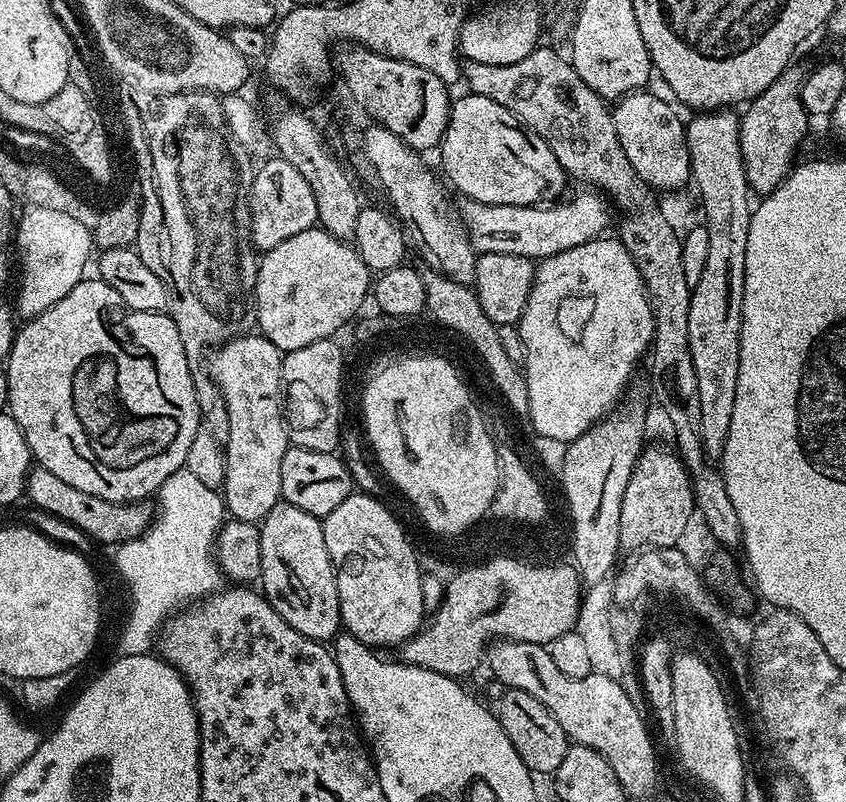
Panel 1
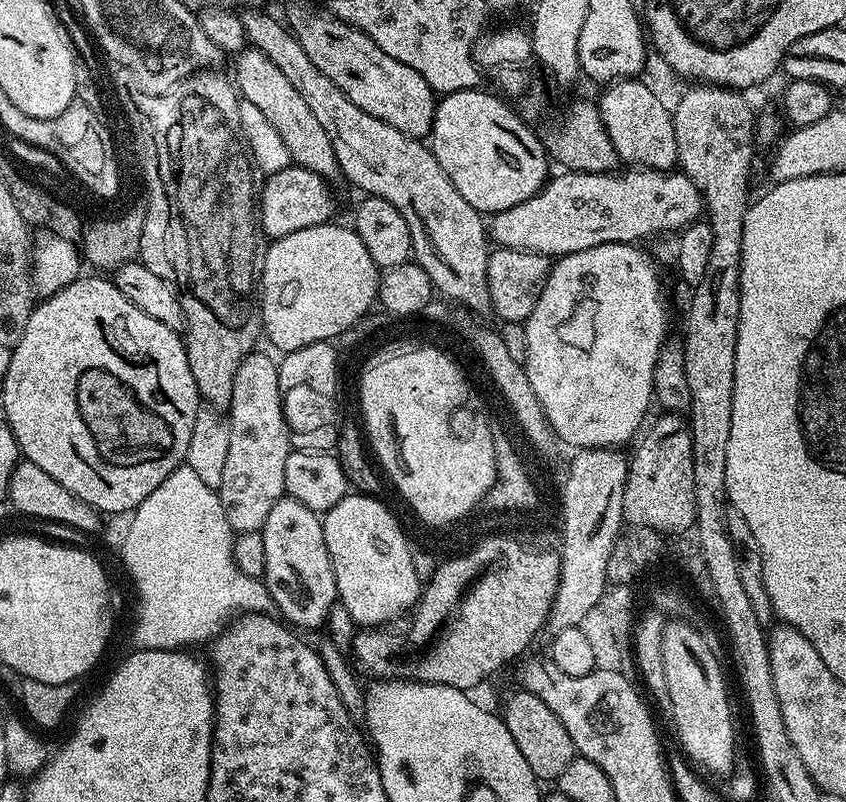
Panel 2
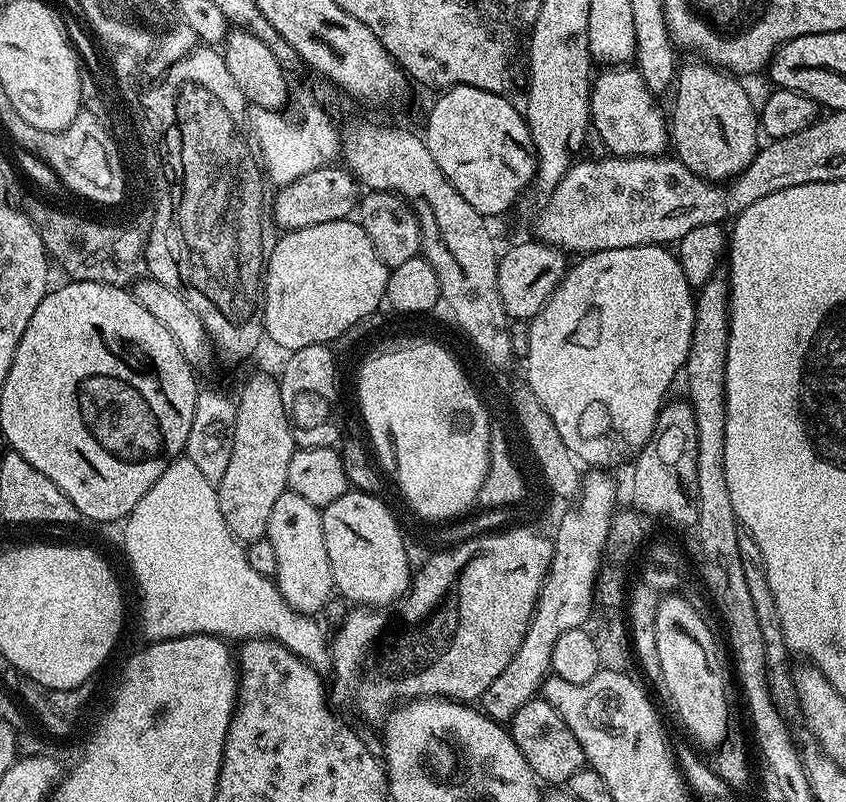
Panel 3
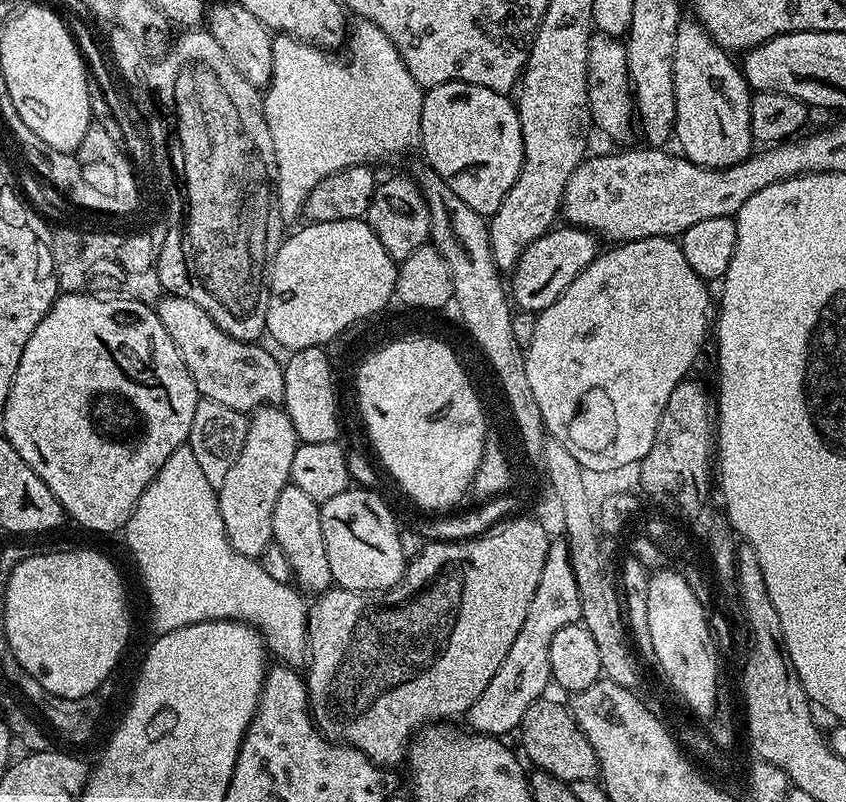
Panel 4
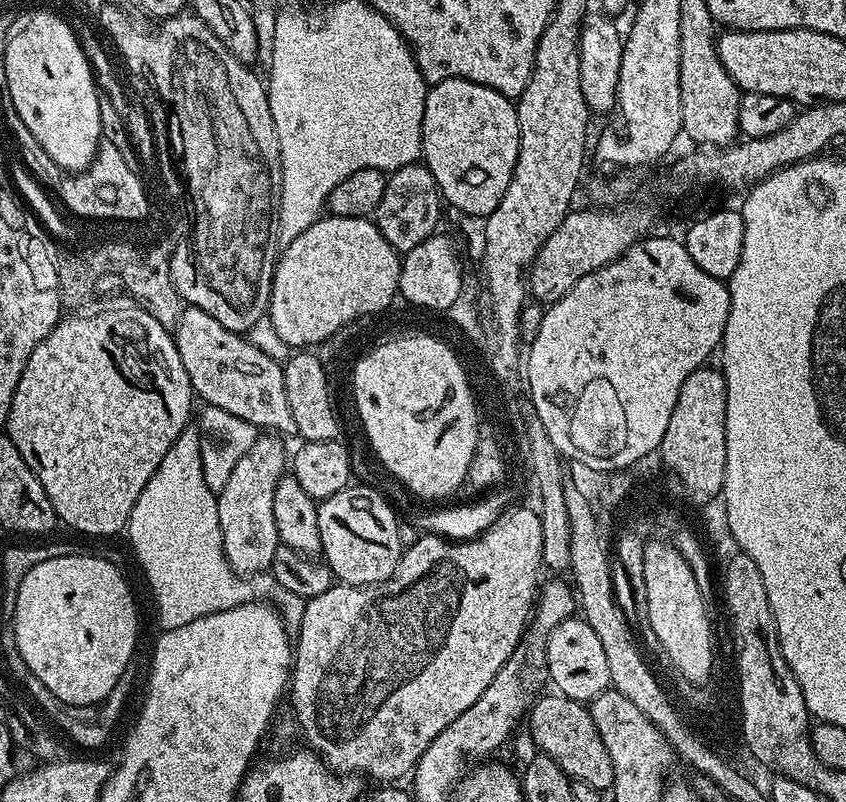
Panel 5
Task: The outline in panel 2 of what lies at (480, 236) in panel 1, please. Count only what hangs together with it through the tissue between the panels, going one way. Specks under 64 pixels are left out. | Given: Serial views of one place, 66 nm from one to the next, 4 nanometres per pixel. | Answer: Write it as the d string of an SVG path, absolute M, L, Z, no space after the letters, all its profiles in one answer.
M640 168L639 170L611 172L569 172L561 171L561 176L553 175L544 187L526 202L510 206L510 210L495 213L490 220L490 236L499 247L537 252L549 258L559 258L574 254L578 250L590 250L603 244L631 244L644 242L647 236L659 232L679 233L701 219L705 211L704 197L698 186L683 170L661 170Z

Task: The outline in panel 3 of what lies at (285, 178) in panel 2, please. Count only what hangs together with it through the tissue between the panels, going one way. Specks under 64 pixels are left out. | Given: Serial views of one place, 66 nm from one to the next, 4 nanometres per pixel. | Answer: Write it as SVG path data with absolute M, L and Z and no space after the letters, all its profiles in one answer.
M347 167L319 168L275 193L272 206L273 218L281 229L291 230L306 226L322 226L322 222L349 219L357 211L362 195L361 185Z

